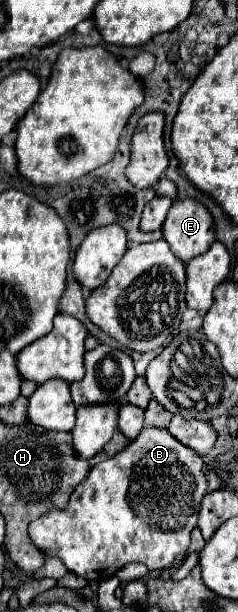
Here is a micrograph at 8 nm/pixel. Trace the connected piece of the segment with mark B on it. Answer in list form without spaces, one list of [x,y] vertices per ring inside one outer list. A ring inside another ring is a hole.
[[[145,427],[123,451],[91,467],[87,479],[73,491],[67,509],[49,511],[33,521],[29,535],[45,555],[61,559],[71,573],[87,581],[101,581],[105,575],[133,561],[147,565],[149,571],[159,571],[171,567],[177,557],[185,555],[191,531],[197,525],[201,499],[207,493],[203,459],[177,441],[167,429]]]

